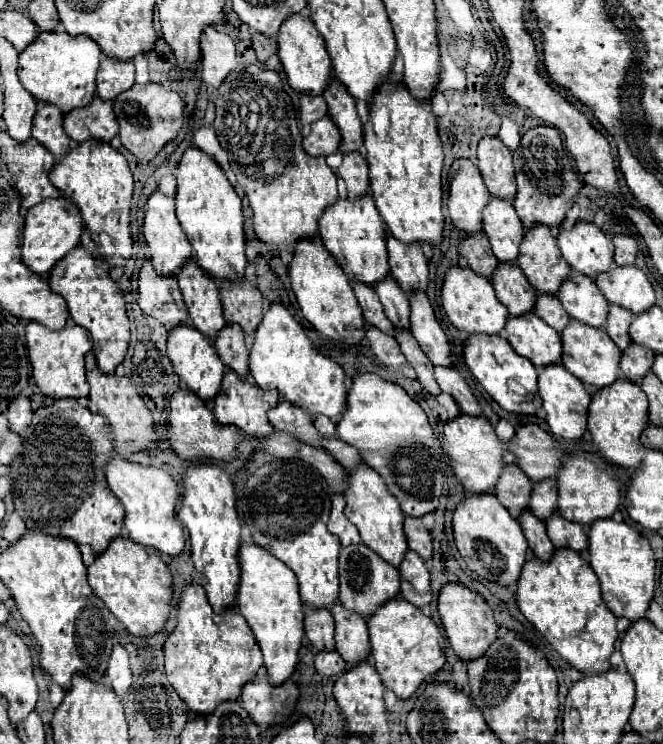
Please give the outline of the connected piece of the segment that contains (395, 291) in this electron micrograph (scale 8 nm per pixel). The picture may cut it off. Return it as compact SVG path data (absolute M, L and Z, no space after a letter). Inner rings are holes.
M387 276L383 282L377 284L375 292L383 304L387 318L393 322L393 326L409 330L409 298L397 286L397 282L393 282L393 278Z

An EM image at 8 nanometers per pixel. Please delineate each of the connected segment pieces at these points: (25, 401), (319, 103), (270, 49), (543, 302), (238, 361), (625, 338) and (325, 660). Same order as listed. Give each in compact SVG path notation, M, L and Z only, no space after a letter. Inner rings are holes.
M15 398L11 404L9 404L9 410L7 410L7 420L9 420L9 428L15 432L15 434L23 434L31 422L31 416L33 416L33 408L31 408L31 402L29 398Z
M309 94L301 96L301 100L299 100L299 120L301 120L303 126L317 122L325 114L327 114L327 104L325 104L323 96L309 96Z
M253 32L253 50L255 50L259 62L267 62L269 56L273 56L277 52L277 40L267 38L259 32Z
M537 294L535 314L557 332L561 332L569 324L569 316L565 314L561 302L549 294Z
M227 324L217 340L215 340L215 350L221 358L221 362L235 370L239 374L241 380L247 380L247 372L249 372L249 350L245 346L245 336L239 330L237 324Z
M609 306L609 318L607 318L607 334L609 338L619 346L619 350L625 350L631 344L629 338L629 326L633 322L633 314L621 306Z
M317 652L315 656L315 670L319 676L341 676L347 670L347 664L341 660L341 656L333 652Z

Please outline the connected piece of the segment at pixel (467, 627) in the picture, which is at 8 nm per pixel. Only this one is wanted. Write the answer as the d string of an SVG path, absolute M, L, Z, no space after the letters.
M447 584L439 594L439 616L445 628L445 634L461 660L473 660L485 654L487 646L497 638L497 624L489 604L469 588L461 584Z

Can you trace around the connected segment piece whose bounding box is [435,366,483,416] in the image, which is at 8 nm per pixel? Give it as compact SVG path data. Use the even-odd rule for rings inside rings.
M439 366L439 368L435 368L435 378L437 378L437 384L441 386L441 390L455 398L455 402L459 404L463 414L469 414L469 416L483 414L469 384L465 382L465 378L457 370L447 370L447 368Z

